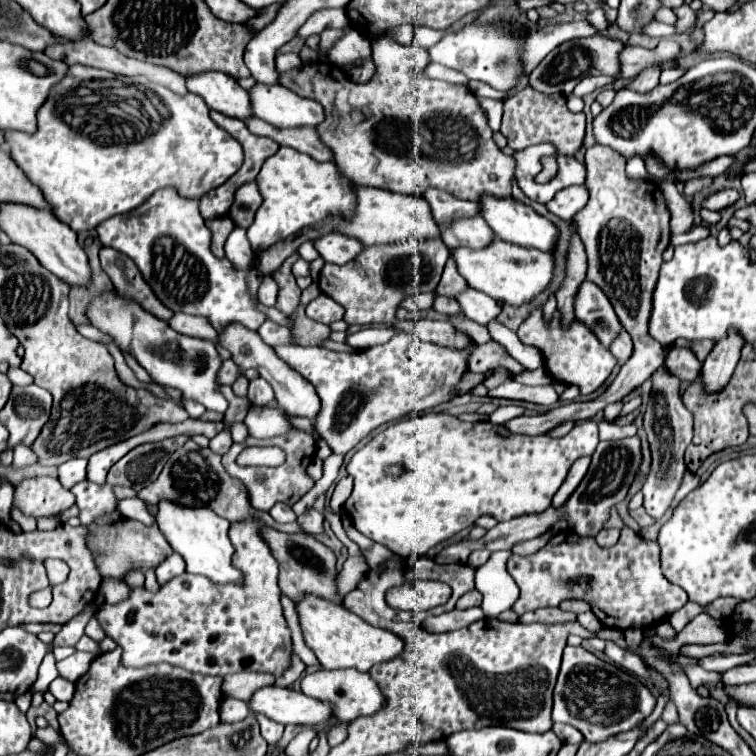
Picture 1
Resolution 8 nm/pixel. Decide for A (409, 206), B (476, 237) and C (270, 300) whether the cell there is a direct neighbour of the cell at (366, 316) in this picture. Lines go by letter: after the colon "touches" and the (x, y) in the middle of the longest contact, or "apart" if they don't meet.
A: touches (403, 242)
B: touches (444, 243)
C: apart

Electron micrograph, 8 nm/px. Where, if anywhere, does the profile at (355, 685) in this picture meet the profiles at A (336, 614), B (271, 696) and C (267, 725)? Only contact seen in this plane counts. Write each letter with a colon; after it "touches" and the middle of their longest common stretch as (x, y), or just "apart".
A: touches (346, 668)
B: touches (321, 700)
C: apart

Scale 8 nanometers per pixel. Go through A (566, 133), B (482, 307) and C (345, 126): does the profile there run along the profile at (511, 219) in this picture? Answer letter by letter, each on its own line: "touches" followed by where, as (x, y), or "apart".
A: apart
B: apart
C: touches (494, 196)

